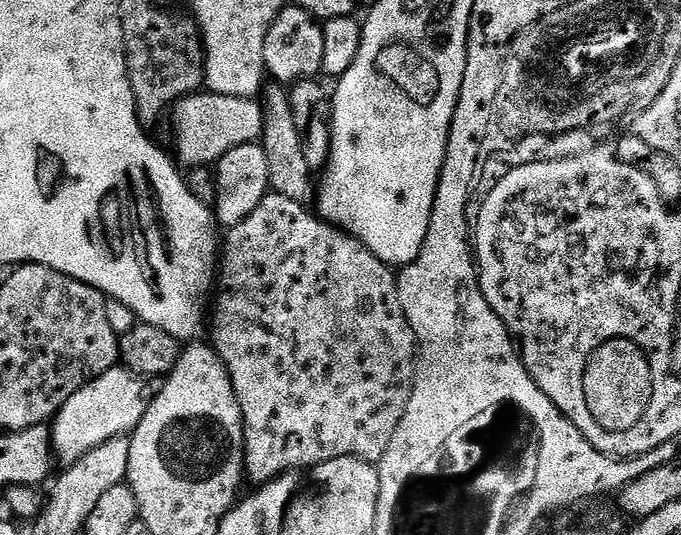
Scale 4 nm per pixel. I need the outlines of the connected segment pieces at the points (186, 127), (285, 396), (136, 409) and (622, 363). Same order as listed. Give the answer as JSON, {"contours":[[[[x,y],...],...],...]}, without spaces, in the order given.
{"contours":[[[[201,90],[176,103],[170,120],[176,127],[176,152],[185,169],[200,168],[203,164],[215,165],[234,146],[257,143],[264,135],[264,110],[256,98],[220,96],[217,92]]],[[[269,191],[262,202],[258,202],[254,214],[250,214],[238,226],[227,229],[218,265],[218,291],[210,316],[210,340],[228,367],[228,376],[244,414],[246,476],[256,486],[266,484],[284,472],[296,472],[300,468],[315,469],[316,465],[334,458],[356,456],[360,460],[379,462],[382,454],[386,454],[386,446],[390,446],[390,438],[394,438],[394,430],[398,430],[398,422],[402,422],[402,414],[406,414],[406,406],[410,406],[410,394],[416,381],[418,345],[414,330],[406,318],[406,310],[402,308],[396,285],[397,273],[389,265],[383,264],[362,241],[355,240],[335,224],[329,224],[315,211],[308,211],[312,210],[282,194]]],[[[117,366],[82,386],[82,390],[71,396],[51,421],[55,459],[59,463],[61,460],[61,465],[69,466],[102,442],[135,432],[146,407],[143,383],[145,384],[145,381],[139,375],[124,366]]],[[[628,339],[608,340],[591,355],[584,368],[585,398],[596,422],[612,433],[622,433],[645,416],[653,398],[653,374],[648,356]]]]}

